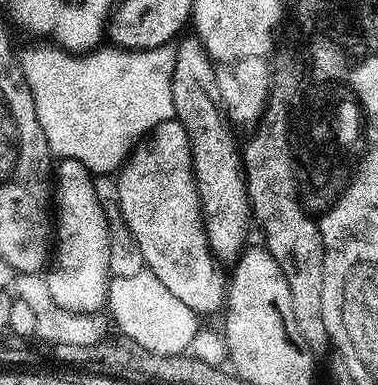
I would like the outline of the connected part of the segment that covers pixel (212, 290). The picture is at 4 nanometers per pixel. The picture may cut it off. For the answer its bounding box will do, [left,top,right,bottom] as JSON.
[116,120,227,315]

